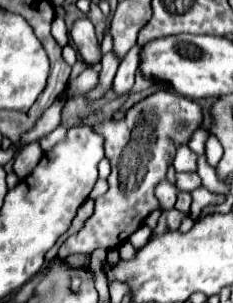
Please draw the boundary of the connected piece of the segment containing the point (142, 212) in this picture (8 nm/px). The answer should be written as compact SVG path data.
M159 89L133 105L123 119L109 119L93 125L93 131L105 139L105 157L111 163L111 175L107 179L109 191L95 199L93 215L85 221L81 231L71 235L59 247L59 257L65 259L67 251L95 251L99 247L113 249L127 241L141 227L145 217L159 209L155 187L167 177L167 169L177 155L177 147L191 141L193 133L201 127L201 121L201 105L171 89Z

